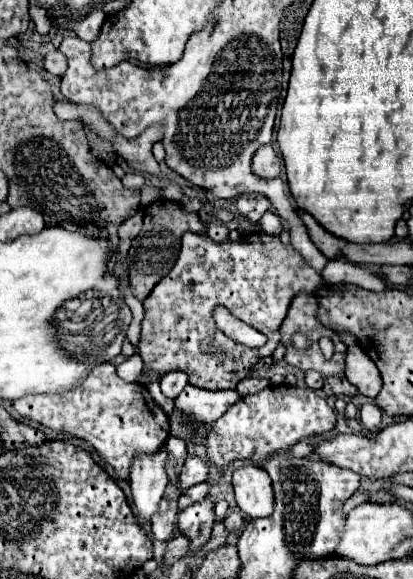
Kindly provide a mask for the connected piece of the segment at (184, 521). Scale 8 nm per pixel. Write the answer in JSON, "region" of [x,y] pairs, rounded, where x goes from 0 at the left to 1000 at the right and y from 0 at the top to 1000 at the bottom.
{"region":[[[513,855],[494,858],[479,869],[455,872],[431,893],[431,914],[460,931],[460,948],[470,948],[470,952],[508,931],[513,907],[518,907]]]}

